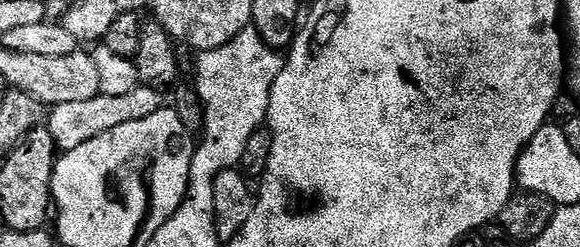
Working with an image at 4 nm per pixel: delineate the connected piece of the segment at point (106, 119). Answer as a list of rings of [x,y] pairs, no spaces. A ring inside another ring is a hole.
[[[138,85],[131,93],[123,96],[96,95],[91,101],[67,101],[58,103],[52,108],[47,119],[47,126],[57,143],[58,152],[79,149],[91,137],[99,137],[99,133],[107,133],[119,125],[127,125],[127,121],[143,121],[143,117],[151,117],[151,113],[159,113],[166,106],[160,90],[155,87]]]

